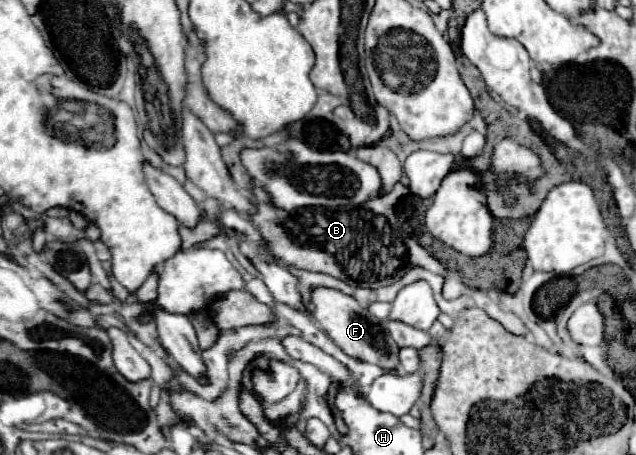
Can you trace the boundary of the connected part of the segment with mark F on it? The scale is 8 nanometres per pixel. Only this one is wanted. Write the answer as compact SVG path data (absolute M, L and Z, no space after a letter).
M314 288L312 290L312 302L316 306L316 324L322 328L338 348L342 348L348 356L360 360L360 362L372 362L384 370L396 370L400 366L398 358L398 344L394 344L390 332L366 310L362 308L352 296L346 296L338 290L330 288Z

